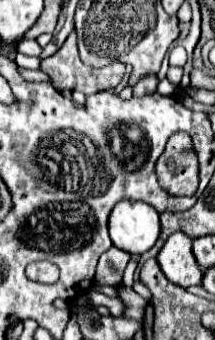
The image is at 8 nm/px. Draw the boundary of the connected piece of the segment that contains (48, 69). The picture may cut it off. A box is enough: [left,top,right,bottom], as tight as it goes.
[40,31,124,95]

